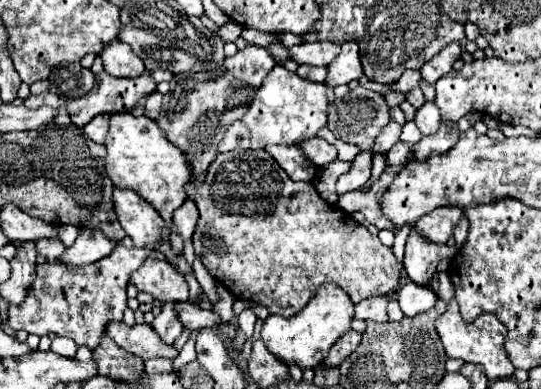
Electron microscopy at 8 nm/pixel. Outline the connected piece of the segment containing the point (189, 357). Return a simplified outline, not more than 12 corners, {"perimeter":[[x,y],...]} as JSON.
{"perimeter":[[191,333],[185,347],[175,357],[175,373],[179,367],[195,359],[195,335]]}

